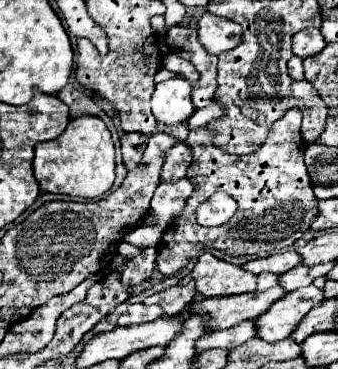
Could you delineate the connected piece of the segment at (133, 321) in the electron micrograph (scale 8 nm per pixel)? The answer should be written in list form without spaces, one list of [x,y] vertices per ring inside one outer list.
[[[135,303],[129,305],[129,309],[119,317],[117,325],[141,325],[141,323],[151,323],[155,319],[163,317],[161,307],[157,305],[143,305],[143,303]]]

